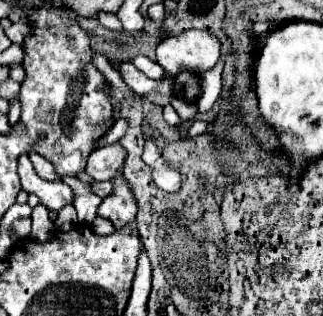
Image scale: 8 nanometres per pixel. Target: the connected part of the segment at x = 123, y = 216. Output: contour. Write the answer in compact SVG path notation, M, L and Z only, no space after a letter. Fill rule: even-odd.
M118 175L112 179L116 183L116 193L102 199L98 211L102 213L102 217L110 219L114 229L120 229L128 223L132 223L136 219L136 213L138 213L138 205L136 205L136 199L132 195L132 191L128 187L124 187L124 177Z

